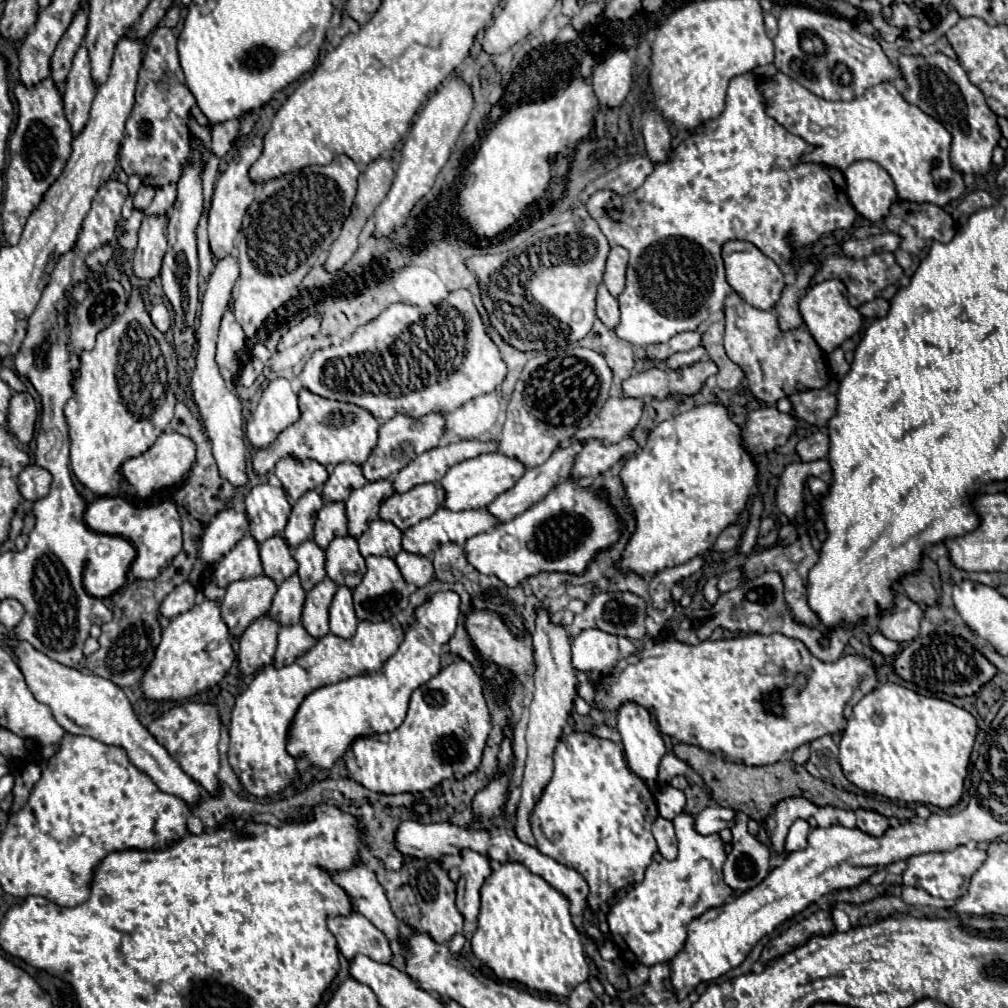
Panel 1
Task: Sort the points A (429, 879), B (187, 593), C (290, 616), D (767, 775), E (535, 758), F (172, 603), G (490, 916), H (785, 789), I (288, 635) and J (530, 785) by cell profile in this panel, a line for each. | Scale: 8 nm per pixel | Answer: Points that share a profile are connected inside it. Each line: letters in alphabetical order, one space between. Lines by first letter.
A
B F
C
D H
E J
G
I

